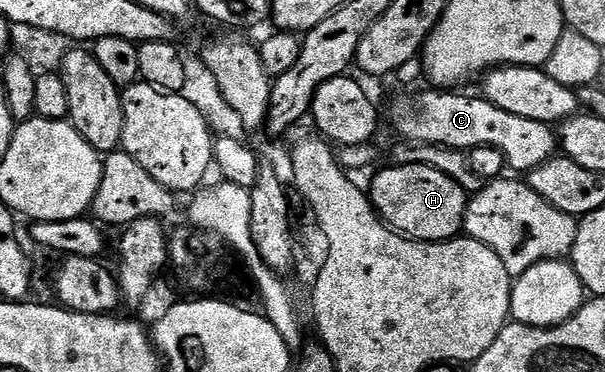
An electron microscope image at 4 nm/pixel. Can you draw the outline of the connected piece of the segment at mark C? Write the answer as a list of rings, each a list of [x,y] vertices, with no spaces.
[[[429,90],[419,96],[406,96],[390,108],[390,124],[403,141],[411,144],[435,144],[441,148],[469,150],[476,146],[492,146],[504,154],[507,165],[518,174],[532,171],[548,162],[559,151],[558,134],[551,125],[519,118],[492,106],[481,95],[457,96],[454,90]]]

